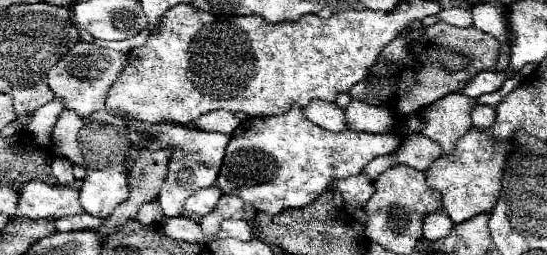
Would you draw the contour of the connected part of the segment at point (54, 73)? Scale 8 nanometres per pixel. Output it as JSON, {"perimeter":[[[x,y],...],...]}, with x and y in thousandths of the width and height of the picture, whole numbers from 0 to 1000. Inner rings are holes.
{"perimeter":[[[141,165],[93,275],[86,322],[104,384],[119,400],[119,424],[137,431],[148,455],[163,455],[174,431],[192,424],[192,384],[207,322],[221,298],[221,275],[232,259],[236,212],[210,204],[199,188],[181,188],[174,165]]]}

